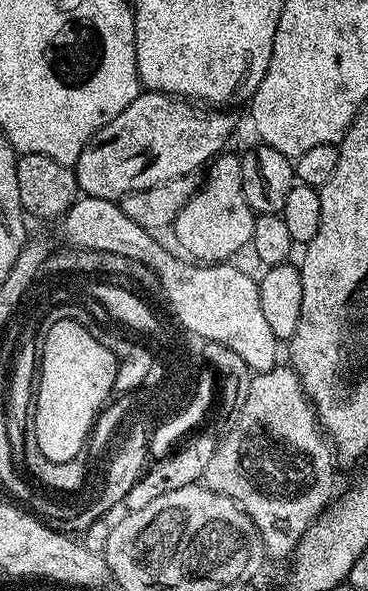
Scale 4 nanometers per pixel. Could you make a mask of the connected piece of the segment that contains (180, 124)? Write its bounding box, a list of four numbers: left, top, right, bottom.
[72,92,234,202]

